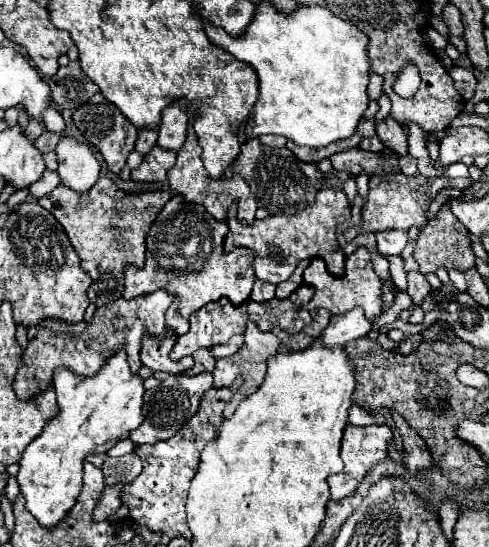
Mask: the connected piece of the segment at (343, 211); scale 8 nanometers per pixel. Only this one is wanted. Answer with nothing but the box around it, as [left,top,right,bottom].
[224,187,350,285]

